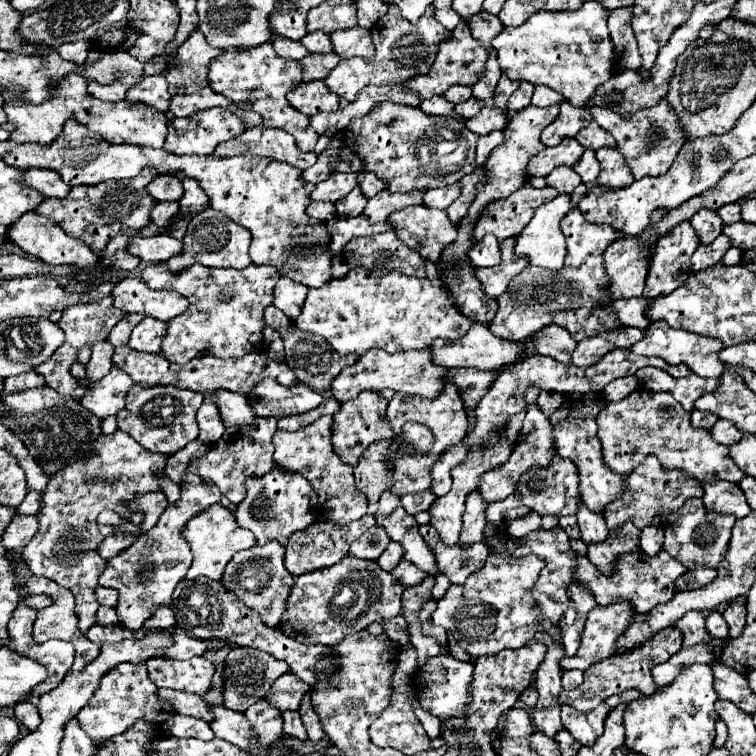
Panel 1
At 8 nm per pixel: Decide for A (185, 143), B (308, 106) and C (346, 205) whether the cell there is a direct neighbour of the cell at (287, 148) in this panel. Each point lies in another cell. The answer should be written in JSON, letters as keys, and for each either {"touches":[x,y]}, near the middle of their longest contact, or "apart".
{"A":{"touches":[228,140]},"B":"apart","C":"apart"}

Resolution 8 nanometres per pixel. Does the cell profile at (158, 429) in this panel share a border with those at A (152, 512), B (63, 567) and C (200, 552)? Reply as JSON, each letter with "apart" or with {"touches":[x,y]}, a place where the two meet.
{"A":"apart","B":{"touches":[140,444]},"C":"apart"}

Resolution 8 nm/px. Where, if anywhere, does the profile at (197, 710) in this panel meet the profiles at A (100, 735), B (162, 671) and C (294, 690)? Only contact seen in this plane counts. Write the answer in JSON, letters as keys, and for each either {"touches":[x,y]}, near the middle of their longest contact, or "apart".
{"A":{"touches":[166,699]},"B":{"touches":[179,690]},"C":"apart"}

